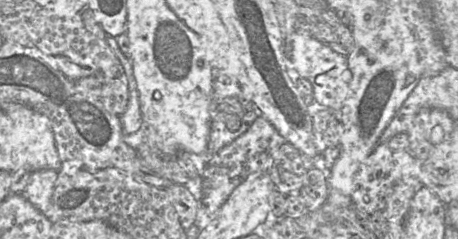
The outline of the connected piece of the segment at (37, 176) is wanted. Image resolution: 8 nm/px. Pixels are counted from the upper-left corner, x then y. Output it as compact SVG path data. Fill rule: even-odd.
M53 169L34 171L22 193L29 202L47 217L48 211L51 207L51 200L57 175L58 171Z

